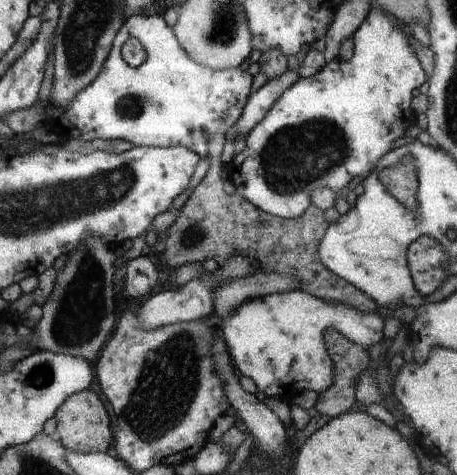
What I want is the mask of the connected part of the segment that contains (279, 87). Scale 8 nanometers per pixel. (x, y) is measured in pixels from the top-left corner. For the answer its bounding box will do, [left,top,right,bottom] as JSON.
[234,69,299,137]

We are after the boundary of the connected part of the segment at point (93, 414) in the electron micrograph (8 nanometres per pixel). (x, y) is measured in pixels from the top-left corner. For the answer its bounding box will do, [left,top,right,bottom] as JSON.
[53,392,112,453]

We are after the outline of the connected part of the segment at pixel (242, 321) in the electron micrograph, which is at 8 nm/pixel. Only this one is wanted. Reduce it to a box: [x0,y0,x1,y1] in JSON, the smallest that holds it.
[216,288,385,403]

